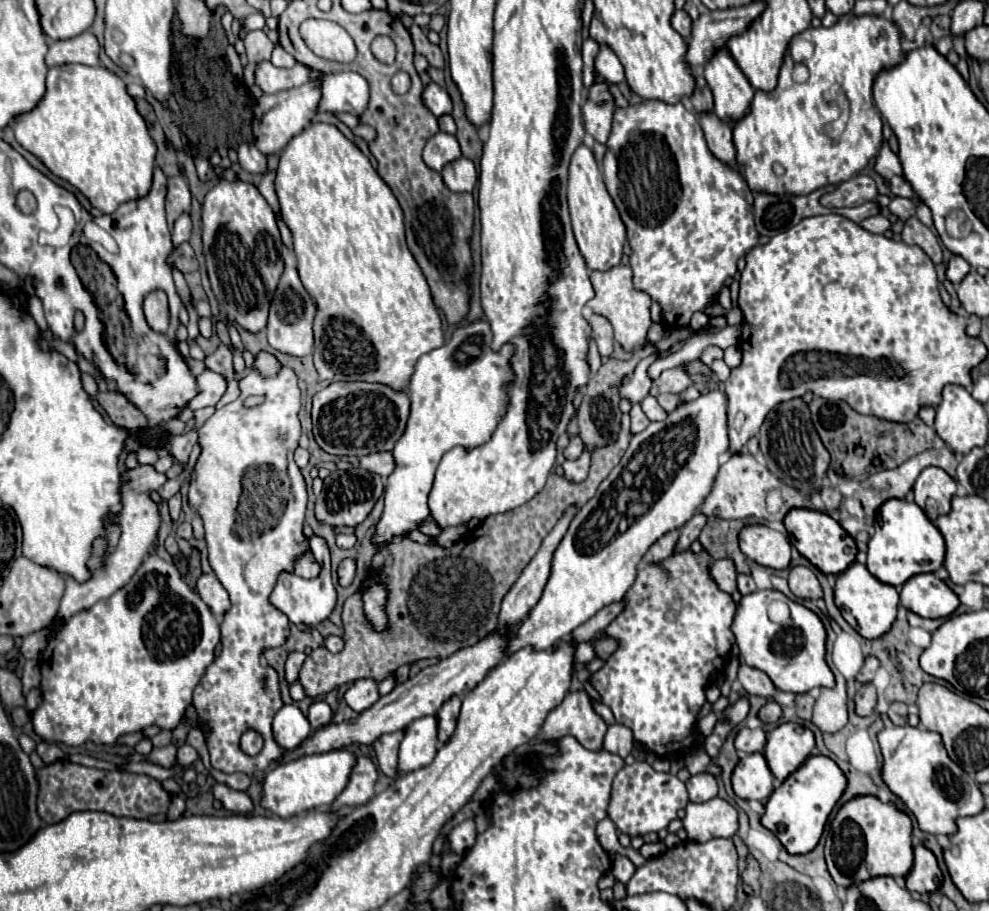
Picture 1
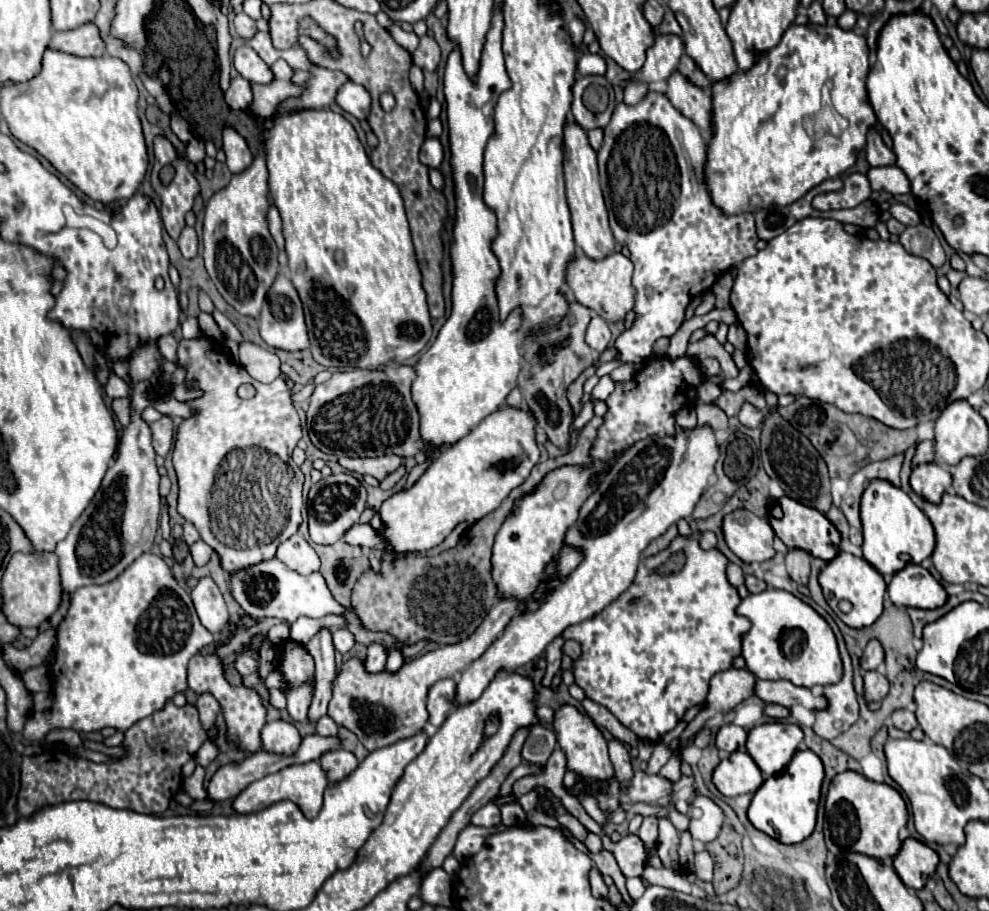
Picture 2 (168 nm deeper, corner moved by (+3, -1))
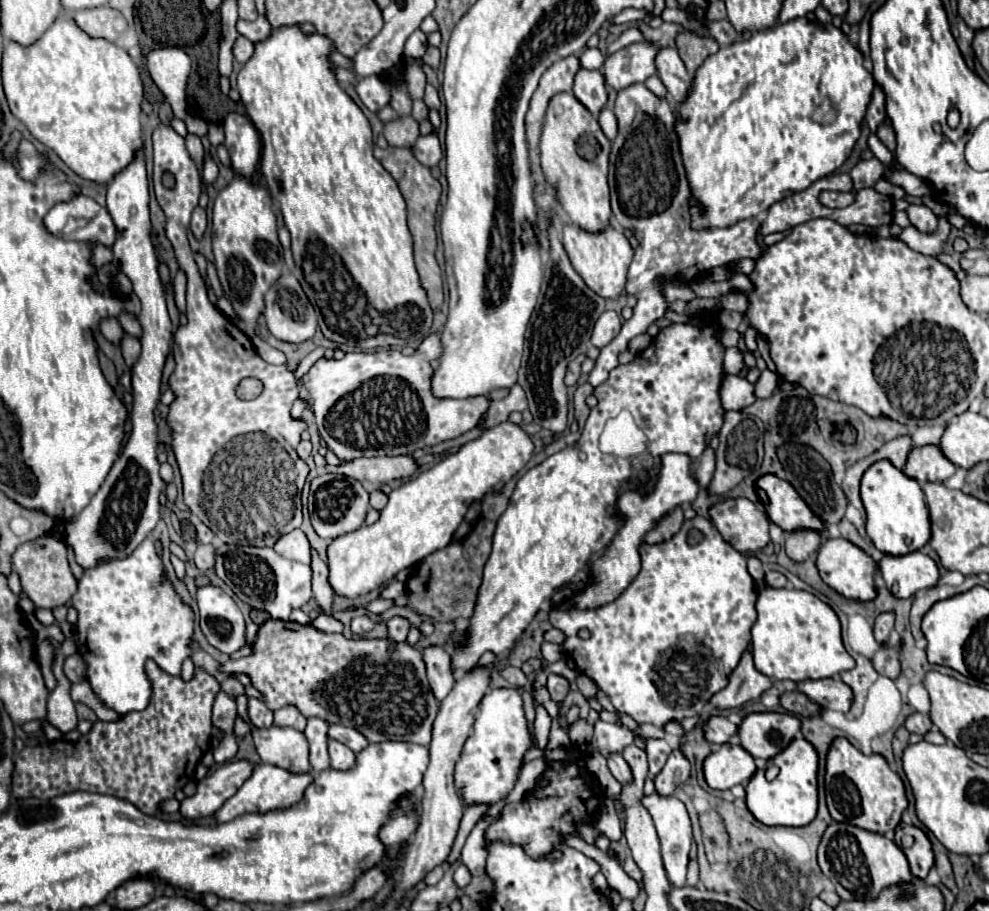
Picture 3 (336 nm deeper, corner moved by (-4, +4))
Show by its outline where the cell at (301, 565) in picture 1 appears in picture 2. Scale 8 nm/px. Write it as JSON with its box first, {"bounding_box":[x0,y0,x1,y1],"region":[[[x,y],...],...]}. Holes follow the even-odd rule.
{"bounding_box":[276,534,320,574],"region":[[[302,534],[290,536],[286,542],[278,546],[276,558],[282,560],[288,568],[296,570],[298,574],[312,574],[320,568],[320,558],[314,548],[304,540]]]}

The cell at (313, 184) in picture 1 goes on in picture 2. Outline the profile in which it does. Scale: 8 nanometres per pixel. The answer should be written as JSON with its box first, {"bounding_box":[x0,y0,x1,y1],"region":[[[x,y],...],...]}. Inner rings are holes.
{"bounding_box":[250,58,432,372],"region":[[[282,58],[270,66],[270,72],[274,72],[270,84],[250,84],[250,110],[264,120],[260,124],[260,136],[270,174],[270,196],[282,216],[290,280],[304,304],[312,356],[332,372],[356,368],[374,370],[386,364],[400,364],[416,356],[432,336],[426,292],[422,288],[400,192],[392,180],[384,178],[372,166],[354,126],[342,114],[328,108],[290,114],[278,112],[278,104],[288,98],[298,98],[304,86],[290,80],[294,70]]]}

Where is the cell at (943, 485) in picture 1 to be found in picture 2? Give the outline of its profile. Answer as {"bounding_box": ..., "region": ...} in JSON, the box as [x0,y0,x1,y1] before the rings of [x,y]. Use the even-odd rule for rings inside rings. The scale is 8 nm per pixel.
{"bounding_box":[910,462,952,504],"region":[[[930,462],[930,464],[918,464],[912,468],[910,474],[910,486],[914,492],[934,504],[940,502],[942,494],[952,486],[952,476],[942,466]]]}

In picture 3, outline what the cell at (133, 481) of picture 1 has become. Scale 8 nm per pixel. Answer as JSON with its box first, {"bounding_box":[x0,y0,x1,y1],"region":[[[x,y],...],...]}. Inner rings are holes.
{"bounding_box":[63,151,173,569],"region":[[[143,151],[137,153],[137,159],[121,173],[115,175],[115,179],[107,185],[107,209],[113,217],[113,223],[117,225],[117,229],[121,229],[123,233],[117,237],[115,245],[113,245],[113,255],[119,263],[119,271],[125,273],[129,277],[129,281],[133,283],[133,293],[141,299],[141,313],[139,313],[139,323],[143,329],[141,335],[141,357],[137,359],[137,363],[131,367],[131,387],[133,387],[133,411],[131,411],[131,435],[121,451],[121,455],[117,457],[117,461],[113,463],[105,483],[99,487],[97,495],[91,499],[91,503],[85,507],[85,511],[81,511],[81,515],[77,515],[77,519],[71,519],[65,529],[63,529],[63,541],[73,549],[75,553],[75,561],[83,567],[83,569],[93,569],[99,563],[111,561],[111,559],[125,559],[129,557],[137,545],[141,541],[145,541],[149,537],[149,533],[155,529],[155,525],[159,523],[159,495],[165,487],[165,481],[159,475],[159,461],[157,461],[157,423],[155,423],[155,409],[157,403],[161,399],[161,371],[163,371],[163,363],[165,357],[171,351],[171,339],[173,339],[173,325],[171,319],[167,315],[167,307],[165,307],[165,295],[163,295],[163,285],[159,281],[159,273],[157,273],[157,257],[155,257],[155,249],[151,243],[151,223],[149,223],[149,193],[147,193],[147,175],[145,175],[145,161],[143,161]]]}

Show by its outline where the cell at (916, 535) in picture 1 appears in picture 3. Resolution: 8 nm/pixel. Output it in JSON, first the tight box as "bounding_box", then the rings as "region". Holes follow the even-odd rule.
{"bounding_box":[861,461,931,557],"region":[[[877,461],[861,479],[861,499],[867,511],[867,535],[873,545],[893,557],[901,557],[913,551],[919,551],[931,539],[929,509],[923,497],[921,487],[915,479],[903,475],[889,461]]]}

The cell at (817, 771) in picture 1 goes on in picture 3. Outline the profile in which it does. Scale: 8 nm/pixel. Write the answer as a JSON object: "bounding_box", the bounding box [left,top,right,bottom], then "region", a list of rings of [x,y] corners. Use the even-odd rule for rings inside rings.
{"bounding_box":[747,739,819,827],"region":[[[793,739],[787,749],[771,761],[781,771],[775,781],[767,783],[765,769],[757,769],[751,777],[747,791],[747,807],[753,817],[763,825],[785,825],[785,827],[805,827],[817,815],[817,771],[819,771],[819,755],[815,747],[805,739]]]}

